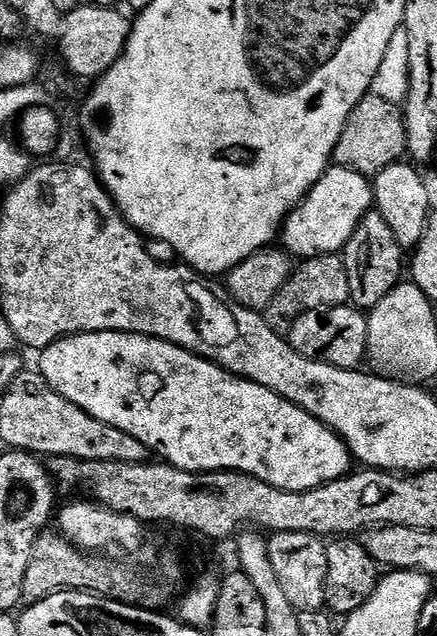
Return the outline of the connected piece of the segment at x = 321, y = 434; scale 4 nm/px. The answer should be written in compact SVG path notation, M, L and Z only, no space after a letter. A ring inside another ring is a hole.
M80 332L76 336L64 336L60 340L56 340L49 348L43 349L39 356L38 371L40 375L46 378L46 382L50 382L50 386L55 392L62 394L62 398L74 402L74 406L86 410L86 414L90 414L110 426L118 426L118 430L126 430L126 434L134 434L134 438L138 438L138 442L142 442L149 453L156 455L157 452L160 455L157 457L161 461L173 464L176 468L191 472L244 472L246 475L258 478L275 488L301 492L317 488L326 482L334 482L339 476L348 475L353 467L352 454L344 445L344 438L306 410L294 406L294 402L266 390L266 386L258 386L253 380L246 380L242 376L235 376L232 372L227 372L224 368L216 365L213 360L207 360L190 350L179 348L177 344L159 340L156 336L139 336L133 332Z

